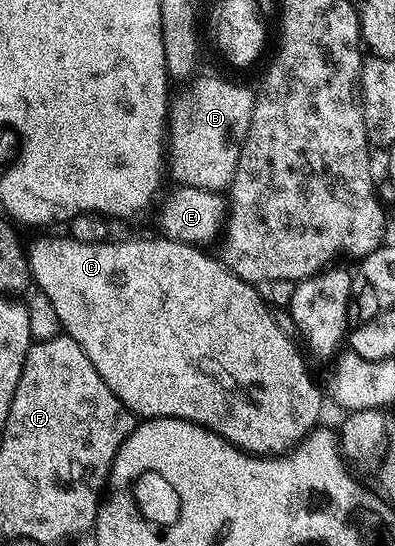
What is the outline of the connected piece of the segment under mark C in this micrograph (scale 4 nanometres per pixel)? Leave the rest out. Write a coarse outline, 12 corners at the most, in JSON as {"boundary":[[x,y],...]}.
{"boundary":[[164,236],[27,246],[138,419],[289,454],[321,390],[258,287]]}

